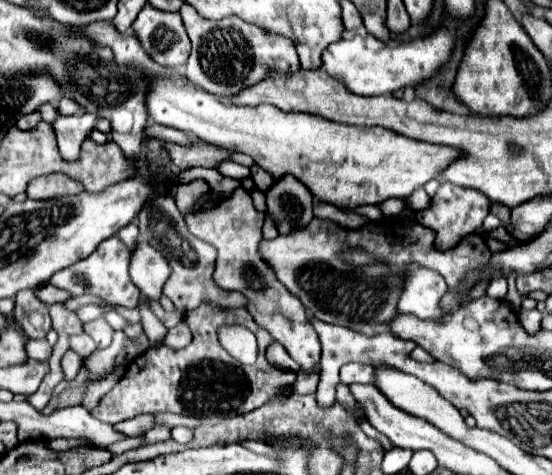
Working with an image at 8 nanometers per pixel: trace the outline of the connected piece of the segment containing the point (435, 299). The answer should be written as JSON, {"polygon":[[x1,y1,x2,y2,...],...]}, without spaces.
{"polygon":[[412,264,408,268,408,280,404,280,404,292,400,294,396,310,400,314,414,314,420,320,440,318,440,298,448,292,444,278,438,272]]}

